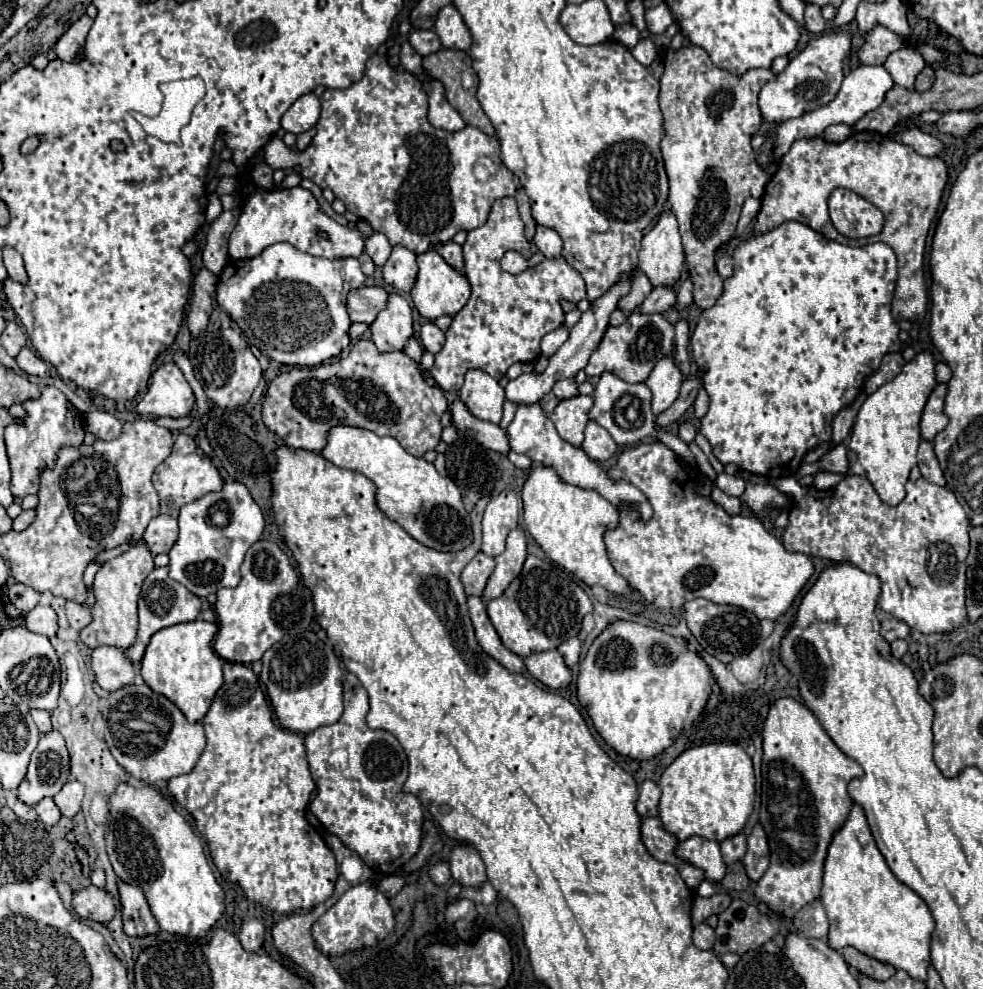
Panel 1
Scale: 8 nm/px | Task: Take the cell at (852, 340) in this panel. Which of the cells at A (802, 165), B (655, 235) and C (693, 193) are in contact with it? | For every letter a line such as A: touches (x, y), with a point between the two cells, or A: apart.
A: touches (848, 245)
B: apart
C: touches (718, 298)

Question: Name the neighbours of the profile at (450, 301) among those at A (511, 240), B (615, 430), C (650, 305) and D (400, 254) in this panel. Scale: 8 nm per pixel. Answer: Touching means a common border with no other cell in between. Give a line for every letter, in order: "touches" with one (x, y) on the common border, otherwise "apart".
A: touches (468, 298)
B: apart
C: apart
D: touches (416, 274)

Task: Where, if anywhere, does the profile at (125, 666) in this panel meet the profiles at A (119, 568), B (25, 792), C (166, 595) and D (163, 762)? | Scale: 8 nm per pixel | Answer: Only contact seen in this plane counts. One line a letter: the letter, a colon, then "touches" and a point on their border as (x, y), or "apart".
A: touches (109, 645)
B: apart
C: touches (130, 661)
D: touches (122, 687)

